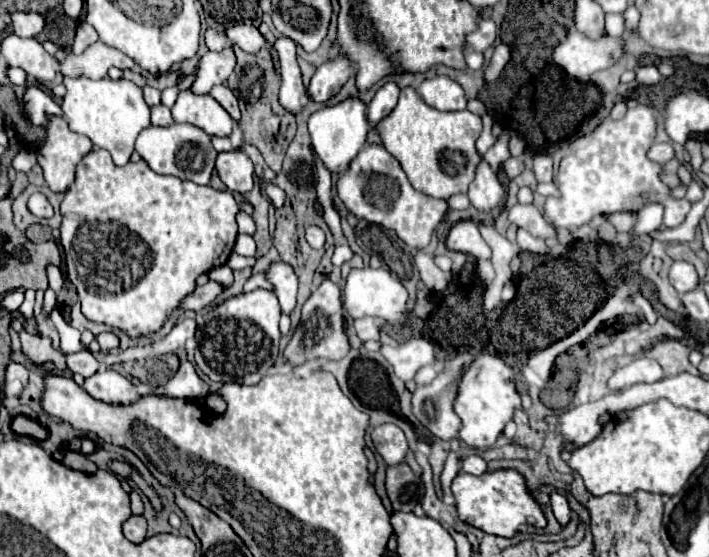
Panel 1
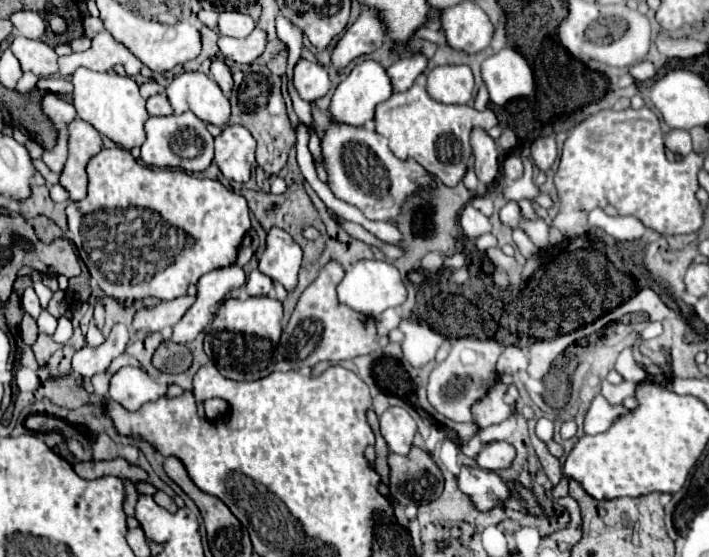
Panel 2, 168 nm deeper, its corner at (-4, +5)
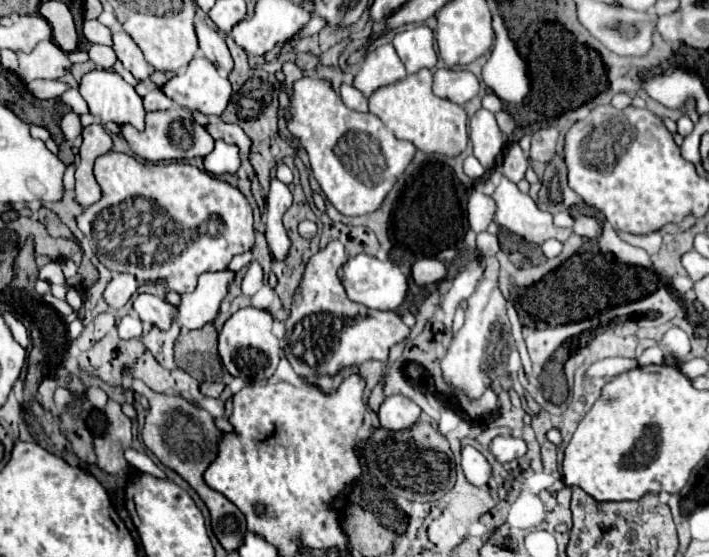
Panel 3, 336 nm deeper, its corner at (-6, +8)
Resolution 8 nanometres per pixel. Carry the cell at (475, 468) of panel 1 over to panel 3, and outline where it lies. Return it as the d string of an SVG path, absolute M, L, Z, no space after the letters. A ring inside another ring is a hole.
M499 436L489 444L489 450L499 462L511 462L515 458L521 458L527 452L527 444L523 438L515 436Z

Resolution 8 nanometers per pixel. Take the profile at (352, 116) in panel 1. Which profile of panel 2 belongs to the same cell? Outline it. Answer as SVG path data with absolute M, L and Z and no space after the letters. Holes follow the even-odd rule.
M367 59L367 61L361 61L359 65L355 65L355 69L337 85L333 97L331 97L331 103L329 103L329 121L331 123L347 123L351 127L363 127L365 123L373 121L375 119L375 107L389 99L391 97L391 83L389 83L389 77L385 73L385 69Z

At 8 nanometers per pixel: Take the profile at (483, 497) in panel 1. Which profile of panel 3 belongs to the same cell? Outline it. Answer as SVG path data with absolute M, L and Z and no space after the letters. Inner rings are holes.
M465 446L463 448L463 460L461 460L465 478L475 484L475 486L487 486L487 480L491 476L491 466L485 460L485 456L473 448L473 446Z

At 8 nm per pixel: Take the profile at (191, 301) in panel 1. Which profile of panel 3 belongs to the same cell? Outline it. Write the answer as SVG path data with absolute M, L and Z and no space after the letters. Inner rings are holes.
M139 294L137 300L133 302L133 308L135 312L139 314L139 318L147 324L153 324L161 330L169 328L171 326L171 312L173 312L173 306L167 304L163 298L159 296L151 296L151 294Z

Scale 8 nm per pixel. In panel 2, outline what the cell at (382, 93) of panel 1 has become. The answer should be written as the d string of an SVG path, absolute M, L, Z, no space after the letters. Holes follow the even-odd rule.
M415 55L415 57L401 57L397 59L389 69L387 75L391 79L393 91L407 91L415 77L419 73L423 73L427 69L427 59L423 55Z

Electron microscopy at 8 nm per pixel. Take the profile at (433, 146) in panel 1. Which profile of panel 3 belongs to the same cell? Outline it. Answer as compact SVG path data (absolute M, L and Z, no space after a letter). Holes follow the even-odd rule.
M423 68L415 74L409 74L405 80L397 80L397 84L381 86L369 96L369 112L375 114L399 140L411 140L423 152L457 156L467 148L469 142L467 114L461 106L435 96L431 82L431 70Z

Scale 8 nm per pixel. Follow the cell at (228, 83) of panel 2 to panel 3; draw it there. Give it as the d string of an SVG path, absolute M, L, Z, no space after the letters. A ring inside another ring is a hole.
M203 20L195 22L195 32L197 32L199 48L201 48L203 56L209 58L219 68L221 74L229 74L233 68L233 60L231 60L229 48L227 48L225 40L221 38L221 34L215 28L211 28L209 24L205 24Z

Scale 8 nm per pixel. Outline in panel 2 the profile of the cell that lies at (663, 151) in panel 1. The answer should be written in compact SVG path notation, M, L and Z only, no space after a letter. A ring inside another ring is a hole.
M673 129L667 133L665 137L665 147L669 151L673 151L675 155L689 155L693 151L693 143L691 143L691 135L687 131L681 129Z

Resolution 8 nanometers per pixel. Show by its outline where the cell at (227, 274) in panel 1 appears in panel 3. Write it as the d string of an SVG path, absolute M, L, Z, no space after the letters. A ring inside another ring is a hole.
M227 270L201 274L197 288L193 292L181 294L181 302L177 306L179 326L187 330L199 330L207 322L213 322L233 276L235 274Z

